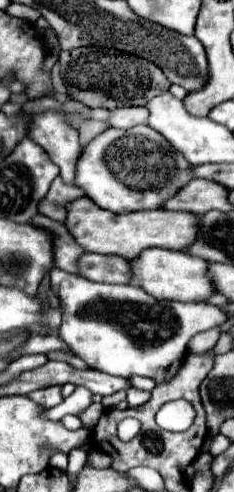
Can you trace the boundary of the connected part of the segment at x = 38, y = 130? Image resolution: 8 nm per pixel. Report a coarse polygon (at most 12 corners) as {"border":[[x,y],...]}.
{"border":[[58,111],[30,117],[36,141],[74,185],[82,151],[78,131]]}

